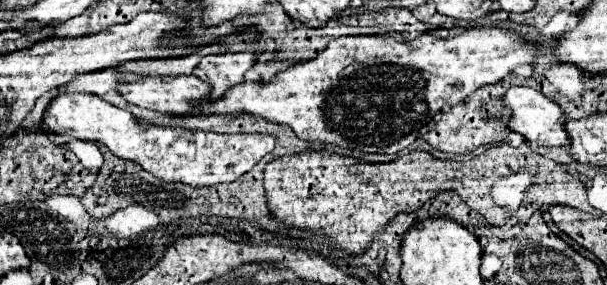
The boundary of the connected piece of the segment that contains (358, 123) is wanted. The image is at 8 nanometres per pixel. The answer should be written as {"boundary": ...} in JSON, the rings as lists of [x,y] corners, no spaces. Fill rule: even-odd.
{"boundary":[[[469,27],[461,35],[445,39],[439,39],[427,31],[421,33],[417,39],[403,43],[397,43],[389,35],[347,35],[331,39],[327,49],[319,57],[307,63],[291,65],[267,83],[245,81],[233,85],[219,99],[209,99],[211,85],[195,75],[151,75],[143,83],[117,83],[117,91],[125,97],[125,101],[147,107],[151,111],[161,111],[169,115],[225,113],[231,117],[249,113],[273,123],[289,125],[299,139],[305,139],[309,143],[331,143],[351,151],[357,149],[363,153],[395,155],[401,149],[409,147],[415,141],[415,133],[425,123],[429,123],[429,117],[433,117],[445,105],[453,107],[477,87],[499,83],[517,65],[533,63],[539,57],[541,49],[543,47],[537,41],[527,41],[525,35],[503,27]]]}

